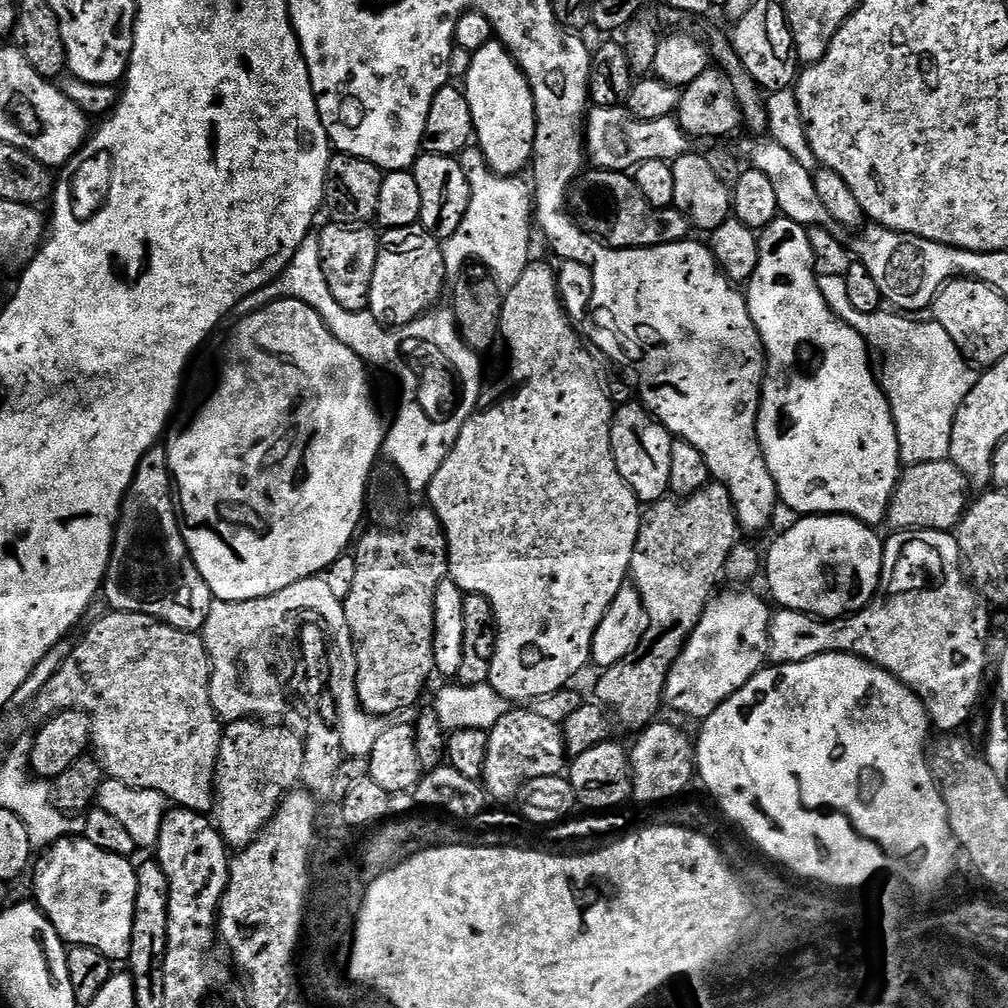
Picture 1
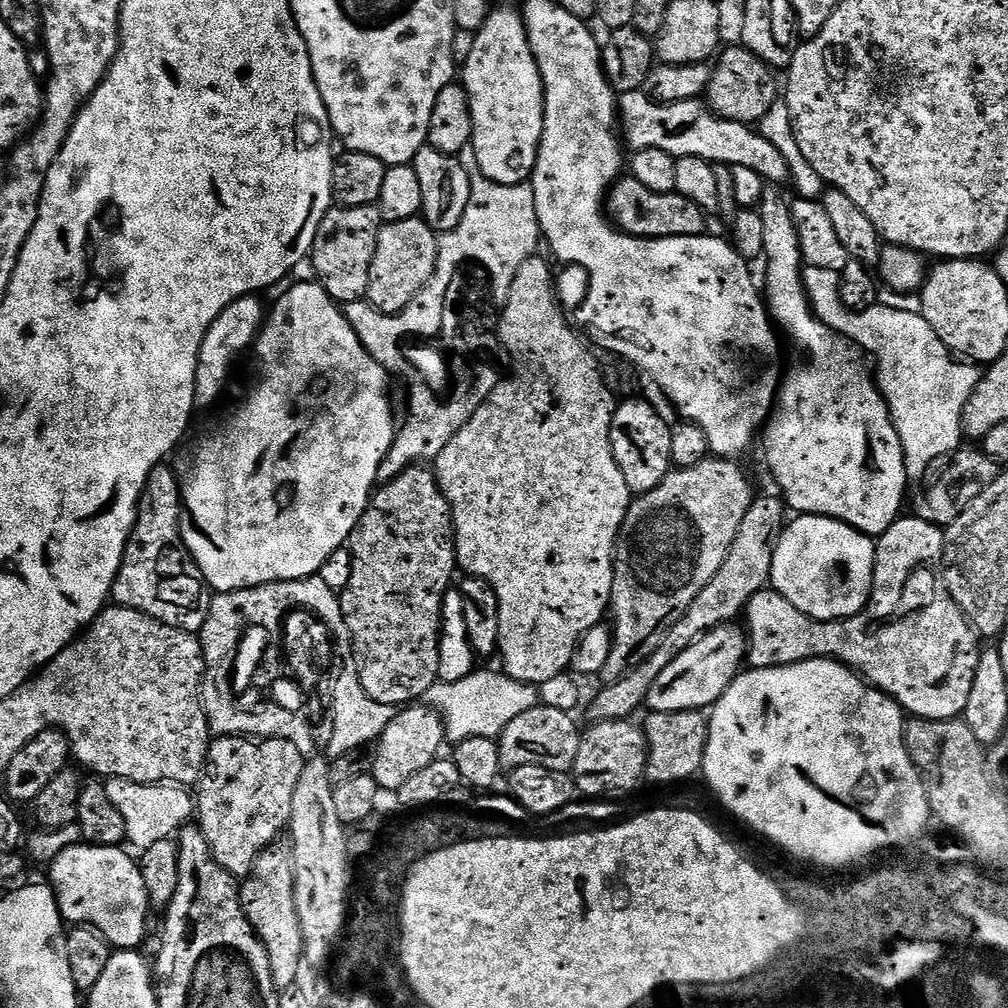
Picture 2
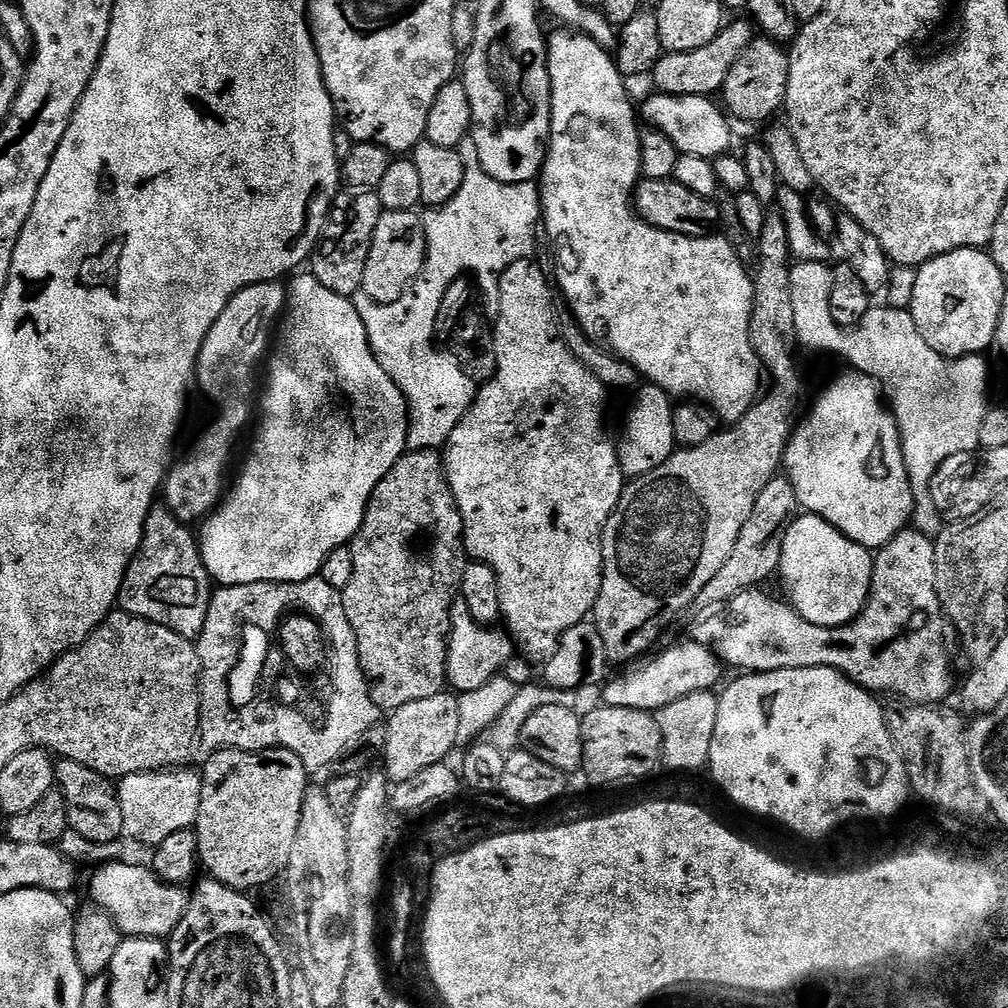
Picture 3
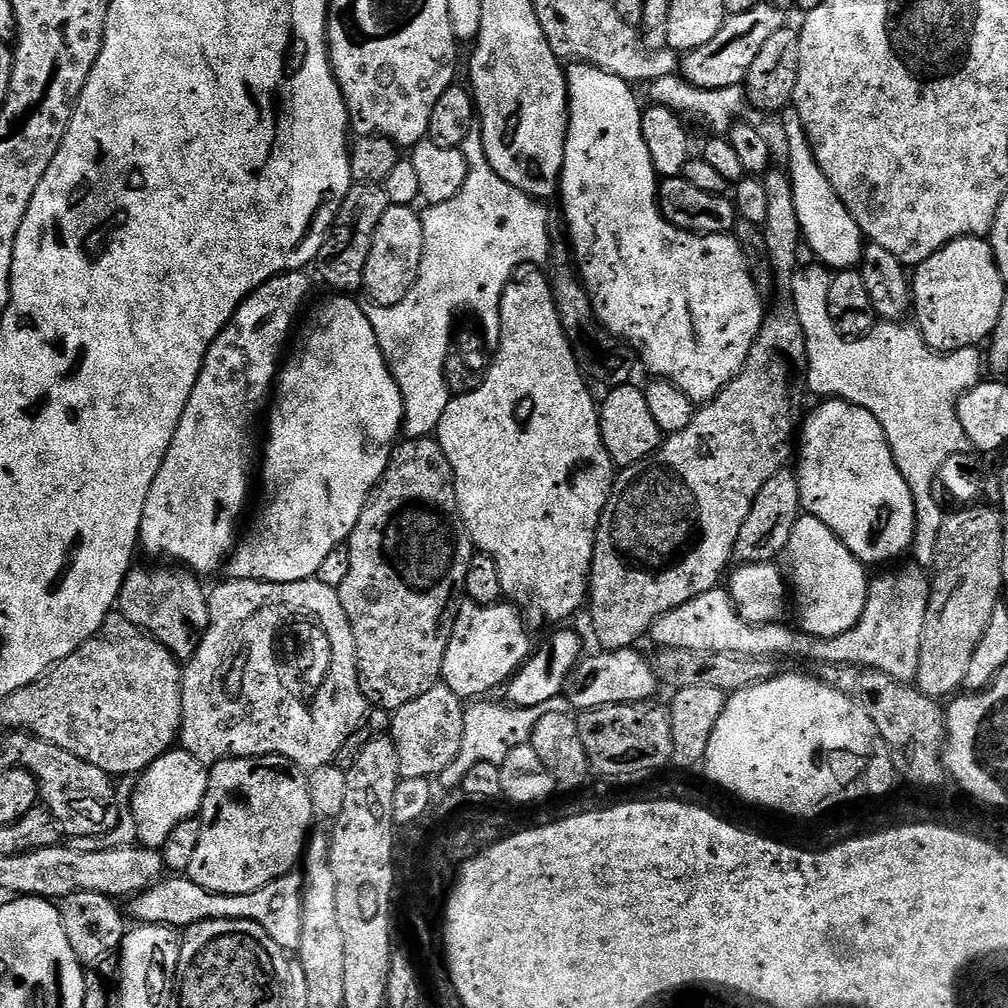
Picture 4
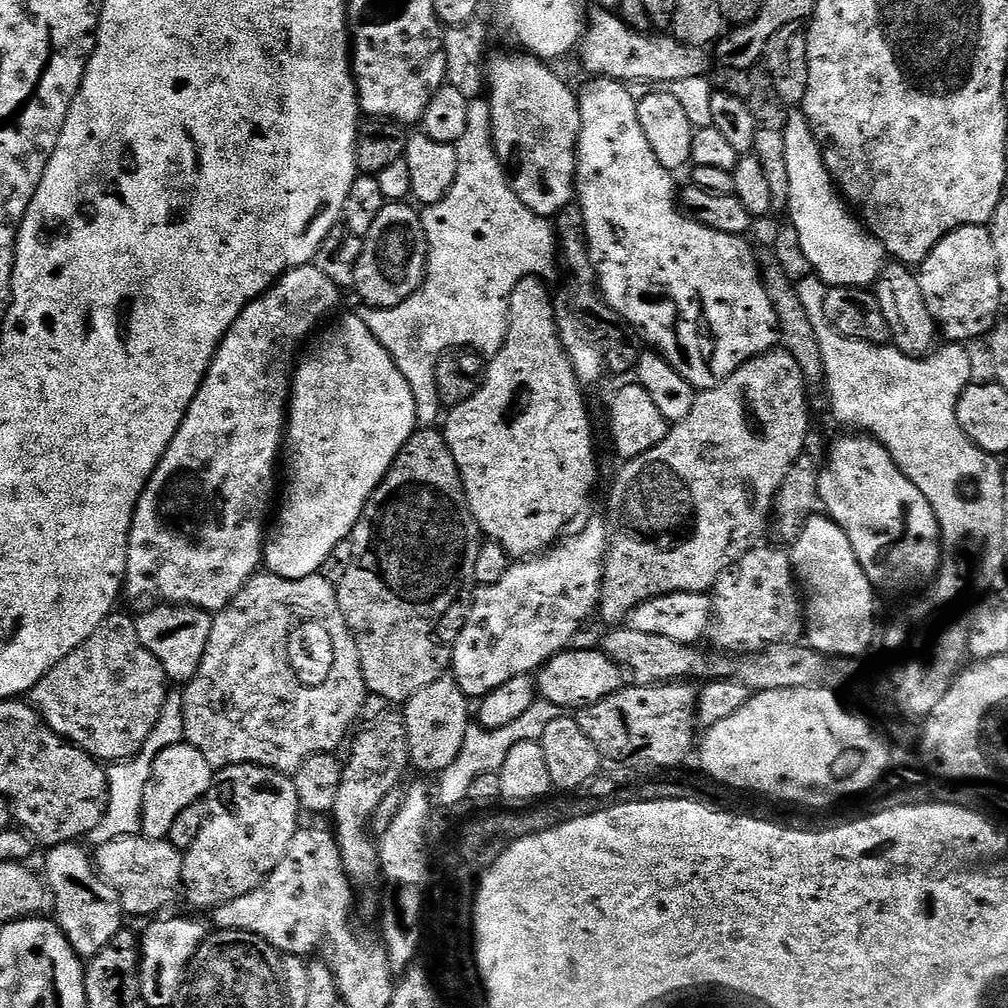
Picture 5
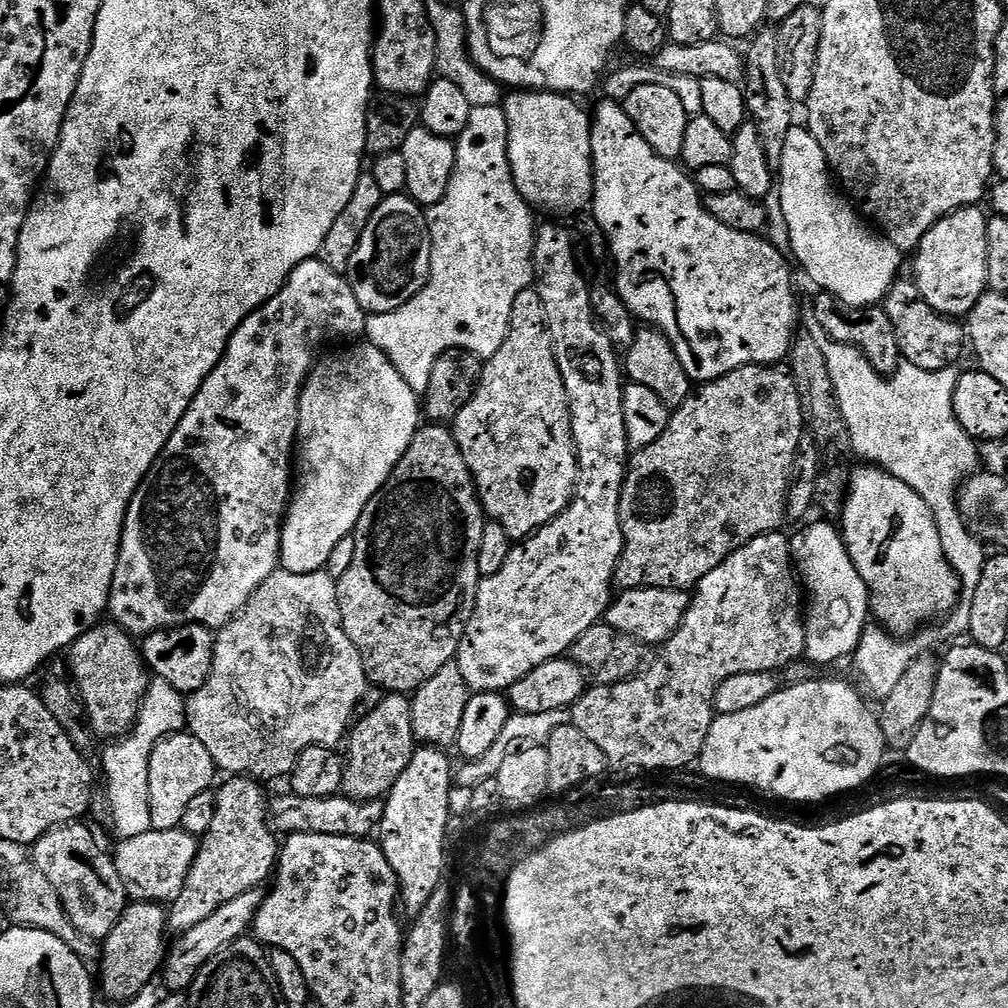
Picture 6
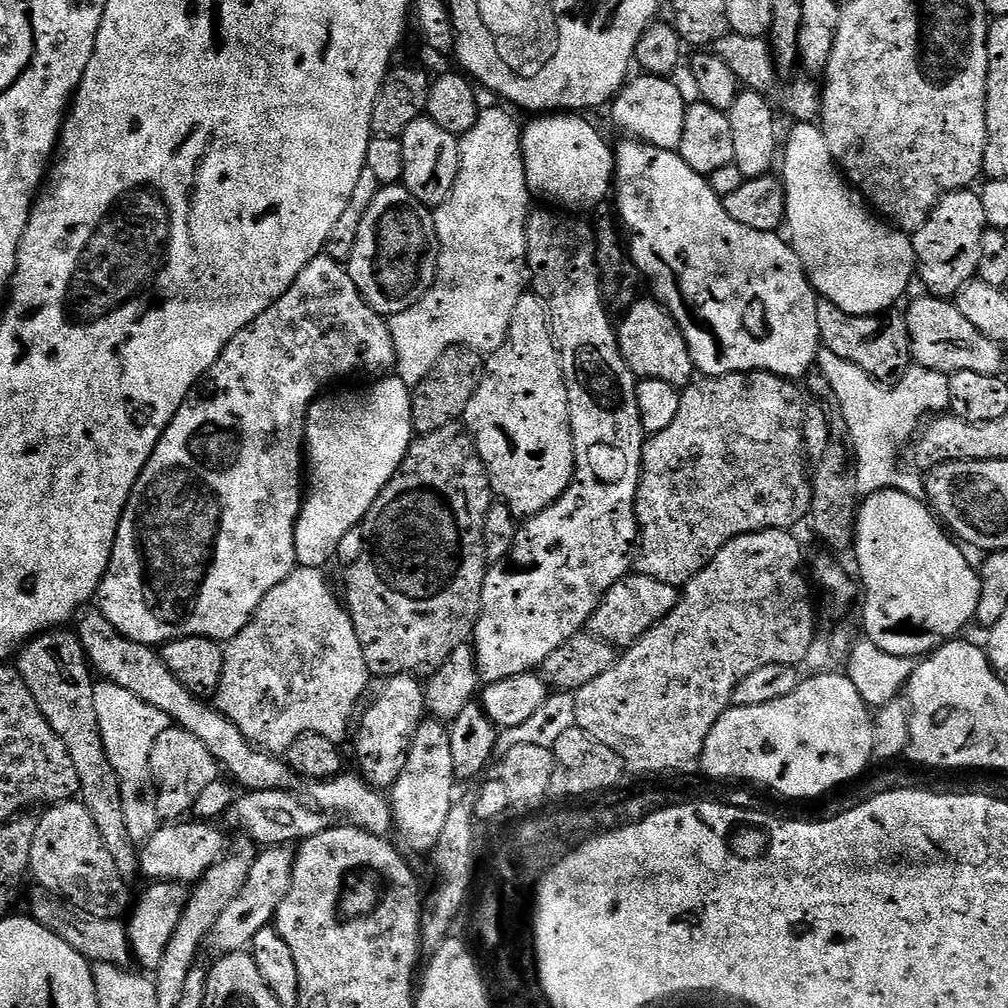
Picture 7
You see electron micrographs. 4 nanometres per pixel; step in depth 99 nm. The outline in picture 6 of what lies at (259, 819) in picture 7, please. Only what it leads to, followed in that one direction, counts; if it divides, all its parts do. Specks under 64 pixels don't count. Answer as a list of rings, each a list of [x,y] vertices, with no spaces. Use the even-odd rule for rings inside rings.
[[[285,794],[271,801],[270,823],[280,834],[301,832],[302,834],[334,834],[368,838],[379,829],[383,820],[384,803],[383,799],[351,800],[349,796],[343,794],[326,798],[302,798]]]

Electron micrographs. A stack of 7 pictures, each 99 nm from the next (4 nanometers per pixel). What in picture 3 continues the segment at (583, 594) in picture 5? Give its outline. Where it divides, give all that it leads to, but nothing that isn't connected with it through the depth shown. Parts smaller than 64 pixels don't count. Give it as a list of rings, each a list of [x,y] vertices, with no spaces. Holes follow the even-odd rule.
[[[459,598],[452,602],[452,633],[448,636],[448,657],[446,658],[446,684],[449,689],[457,693],[468,692],[478,689],[480,686],[490,682],[505,671],[503,669],[512,660],[512,648],[514,652],[514,641],[507,631],[496,626],[485,626],[474,622],[470,618],[470,610],[466,610],[466,602]]]

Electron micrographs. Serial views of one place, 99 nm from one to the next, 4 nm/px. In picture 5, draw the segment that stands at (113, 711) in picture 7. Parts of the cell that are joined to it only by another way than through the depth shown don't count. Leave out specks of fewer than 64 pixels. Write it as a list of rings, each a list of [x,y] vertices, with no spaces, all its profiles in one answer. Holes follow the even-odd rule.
[[[172,690],[169,691],[166,702],[162,706],[162,714],[158,718],[150,738],[146,738],[140,753],[137,756],[131,756],[129,760],[112,762],[107,765],[108,809],[102,818],[102,822],[98,822],[98,826],[94,826],[94,830],[90,830],[90,834],[86,838],[89,845],[99,846],[110,842],[114,838],[141,835],[142,798],[146,794],[146,782],[150,782],[154,758],[158,754],[162,754],[162,750],[183,743],[185,743],[184,693],[180,690]]]

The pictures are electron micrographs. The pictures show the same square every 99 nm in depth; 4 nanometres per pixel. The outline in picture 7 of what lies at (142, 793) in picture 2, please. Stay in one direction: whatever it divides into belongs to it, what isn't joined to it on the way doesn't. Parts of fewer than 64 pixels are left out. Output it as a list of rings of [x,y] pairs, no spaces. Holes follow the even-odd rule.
[[[169,726],[165,732],[158,734],[154,750],[150,750],[150,770],[151,783],[154,788],[156,784],[157,790],[160,791],[154,796],[156,812],[164,822],[176,822],[187,817],[198,798],[198,793],[218,778],[218,765],[210,750],[206,750],[206,746],[198,742],[194,734],[179,726]]]

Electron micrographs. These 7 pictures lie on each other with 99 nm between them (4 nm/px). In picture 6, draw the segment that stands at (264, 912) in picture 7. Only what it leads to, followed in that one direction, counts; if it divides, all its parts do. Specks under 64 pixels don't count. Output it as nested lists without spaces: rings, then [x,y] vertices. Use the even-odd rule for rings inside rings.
[[[260,888],[250,890],[246,894],[238,894],[238,898],[226,902],[226,906],[214,910],[214,914],[210,914],[210,918],[206,918],[206,922],[200,922],[198,926],[194,926],[194,930],[183,933],[177,939],[180,941],[173,948],[171,945],[166,952],[162,981],[164,980],[168,990],[176,994],[187,993],[192,987],[194,978],[202,970],[202,966],[206,966],[206,962],[210,962],[210,958],[214,958],[214,954],[218,954],[228,944],[247,937],[252,923],[256,920],[258,910],[264,905],[264,898],[265,893]]]

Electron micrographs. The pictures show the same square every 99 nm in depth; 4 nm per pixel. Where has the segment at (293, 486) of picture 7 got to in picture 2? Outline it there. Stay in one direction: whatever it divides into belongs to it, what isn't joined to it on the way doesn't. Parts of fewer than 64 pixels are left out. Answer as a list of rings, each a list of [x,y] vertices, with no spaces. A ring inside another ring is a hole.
[[[253,294],[230,302],[230,306],[226,306],[226,310],[222,310],[218,318],[214,318],[214,326],[206,330],[206,338],[202,338],[202,346],[198,354],[196,371],[196,402],[201,409],[210,407],[223,394],[224,387],[228,384],[228,375],[231,374],[236,359],[247,348],[249,351],[255,345],[266,319],[266,307],[264,308],[260,299],[259,295]]]

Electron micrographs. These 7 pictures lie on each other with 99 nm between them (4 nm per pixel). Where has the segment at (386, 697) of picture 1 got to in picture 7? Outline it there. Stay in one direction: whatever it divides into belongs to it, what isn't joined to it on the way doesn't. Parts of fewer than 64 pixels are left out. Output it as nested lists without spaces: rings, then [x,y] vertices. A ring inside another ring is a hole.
[[[459,423],[451,424],[450,426],[442,426],[442,430],[434,430],[433,432],[426,432],[417,435],[413,439],[412,444],[408,448],[406,458],[402,458],[402,462],[398,466],[398,470],[394,474],[394,478],[390,478],[390,482],[382,490],[382,494],[378,494],[378,498],[374,502],[374,506],[370,506],[370,510],[365,514],[362,527],[364,530],[364,545],[362,546],[362,555],[358,557],[358,562],[347,565],[346,572],[348,577],[344,580],[344,596],[342,592],[342,600],[348,610],[348,617],[354,622],[354,630],[358,634],[358,642],[362,646],[362,654],[366,658],[366,666],[372,676],[414,676],[417,678],[431,677],[433,672],[437,672],[442,666],[442,662],[446,662],[446,658],[450,658],[450,654],[454,654],[454,650],[458,650],[458,646],[469,643],[472,639],[472,632],[476,629],[476,623],[480,617],[480,603],[482,602],[482,586],[484,585],[484,574],[489,567],[488,560],[484,557],[484,539],[482,538],[482,526],[486,522],[486,510],[490,510],[490,506],[494,502],[494,493],[492,491],[492,484],[488,481],[488,471],[482,462],[482,458],[478,454],[478,450],[474,446],[472,437],[468,435],[467,431]]]

